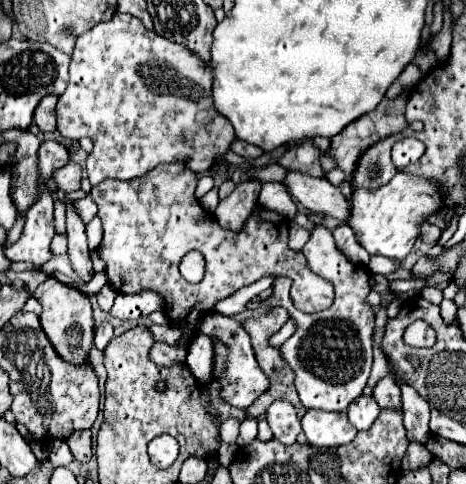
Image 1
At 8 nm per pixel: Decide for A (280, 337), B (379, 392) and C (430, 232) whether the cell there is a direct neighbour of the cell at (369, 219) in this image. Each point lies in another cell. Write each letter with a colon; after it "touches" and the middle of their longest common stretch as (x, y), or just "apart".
A: apart
B: apart
C: touches (420, 228)

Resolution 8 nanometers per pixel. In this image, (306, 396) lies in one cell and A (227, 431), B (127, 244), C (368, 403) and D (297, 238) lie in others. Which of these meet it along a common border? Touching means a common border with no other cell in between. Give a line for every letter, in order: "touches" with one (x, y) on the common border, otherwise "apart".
A: apart
B: touches (318, 276)
C: touches (353, 401)
D: touches (306, 241)

